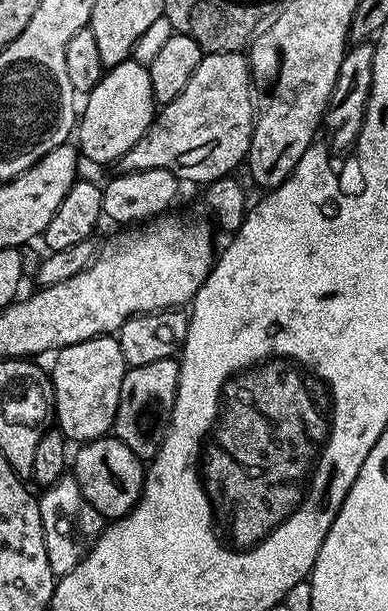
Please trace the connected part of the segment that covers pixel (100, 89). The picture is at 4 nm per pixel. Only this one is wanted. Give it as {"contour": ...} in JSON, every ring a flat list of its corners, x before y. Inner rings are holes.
{"contour":[[132,57,124,59,119,65,108,68,104,72,100,81,88,94,84,96,83,106,79,111,79,118,75,128,75,143,79,148,80,154,85,155,93,163,113,163,116,164,143,133,153,124,155,114,155,100,151,89,151,77,149,68,146,64,137,63]]}

